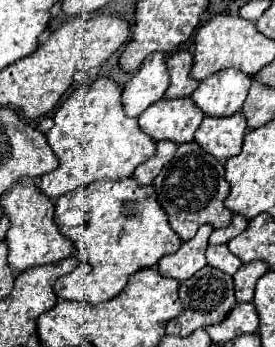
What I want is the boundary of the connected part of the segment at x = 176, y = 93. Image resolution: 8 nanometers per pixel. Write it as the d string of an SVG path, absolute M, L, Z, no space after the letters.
M179 50L169 56L167 60L171 82L165 92L165 98L181 98L191 96L191 92L199 86L199 80L191 78L193 68L193 54L189 50Z

